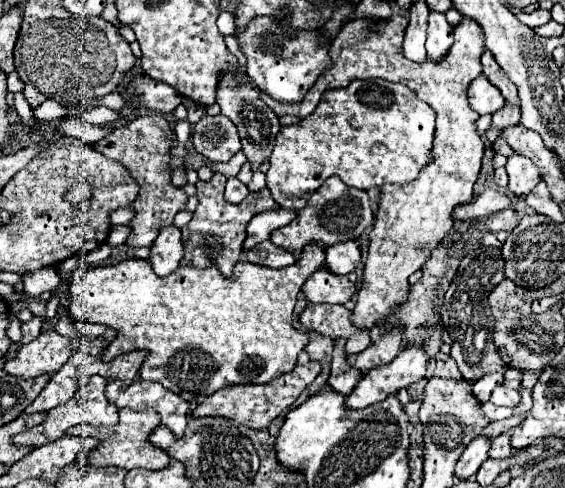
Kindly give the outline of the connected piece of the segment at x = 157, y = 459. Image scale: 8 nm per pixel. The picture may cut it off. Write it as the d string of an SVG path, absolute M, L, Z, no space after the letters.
M129 408L119 410L119 424L105 428L105 426L89 426L89 436L99 436L101 444L87 456L91 466L119 466L125 470L131 468L147 468L147 470L163 470L169 466L169 456L161 448L155 448L149 442L149 434L161 424L159 414L153 408L145 408L143 412L131 412Z

